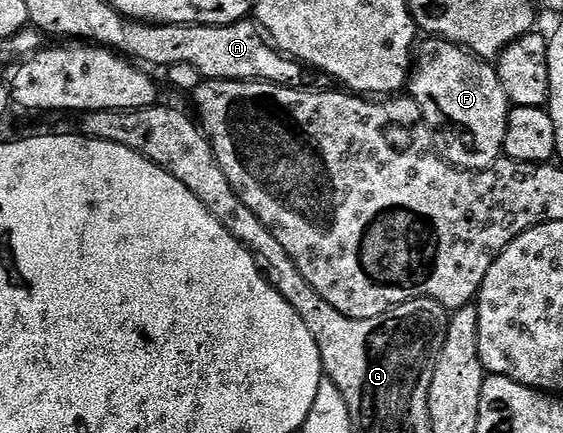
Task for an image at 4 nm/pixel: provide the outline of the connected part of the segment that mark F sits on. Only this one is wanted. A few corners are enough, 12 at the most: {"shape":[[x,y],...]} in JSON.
{"shape":[[420,44],[407,91],[451,166],[502,158],[511,104],[492,62]]}

